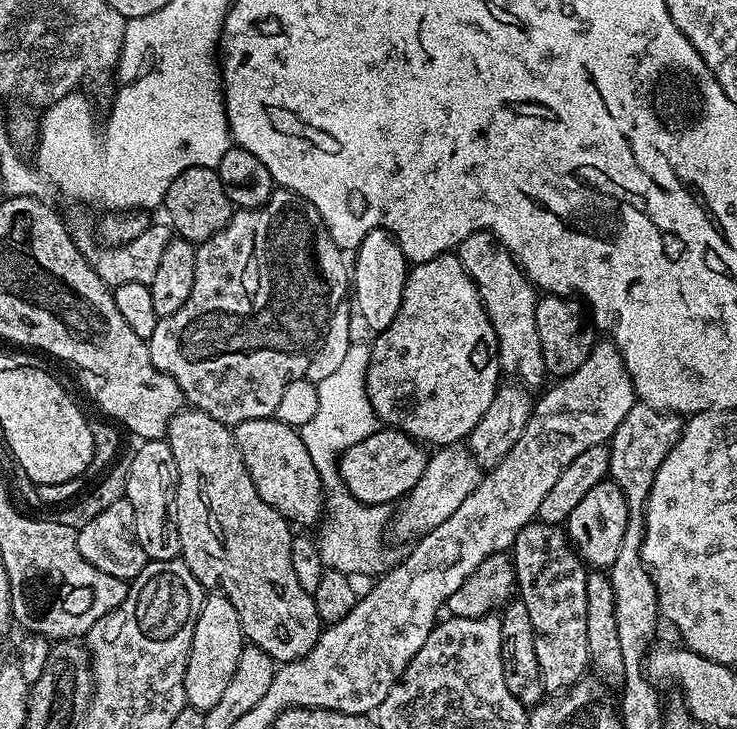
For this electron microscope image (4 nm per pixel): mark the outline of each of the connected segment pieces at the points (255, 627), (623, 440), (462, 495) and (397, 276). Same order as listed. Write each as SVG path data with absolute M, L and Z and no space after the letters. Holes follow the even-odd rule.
M182 410L168 423L166 439L176 463L174 519L184 565L205 590L215 590L230 598L230 606L238 610L238 622L244 631L245 641L251 647L262 649L270 659L280 664L308 656L318 642L322 625L312 594L302 590L294 574L294 565L290 562L294 532L278 510L262 502L242 462L233 429L210 418L210 414L205 412Z
M639 402L633 404L630 413L626 414L626 418L618 426L608 444L611 454L609 477L623 490L629 518L636 518L638 524L645 524L644 507L648 503L650 490L653 488L654 474L665 461L666 455L670 454L670 450L677 444L684 425L683 419L677 414L661 412L659 416L656 416L658 409L648 412L648 407L648 404ZM660 424L668 424L668 428L664 428L668 436L660 436L660 432L656 432Z
M463 443L437 447L429 455L422 478L418 478L411 492L399 501L400 509L395 509L390 521L391 535L412 542L434 530L434 526L442 526L442 522L446 522L446 518L450 518L450 514L454 514L454 510L458 510L458 506L466 502L466 498L470 498L472 491L480 485L481 479L480 464Z
M376 228L370 234L366 234L366 238L362 238L362 242L354 249L356 261L350 264L350 304L353 309L364 319L366 327L372 331L372 334L384 332L390 322L394 322L394 318L398 314L398 306L402 306L402 290L406 286L406 278L410 271L410 261L404 257L404 252L398 246L395 236L385 230L385 228Z

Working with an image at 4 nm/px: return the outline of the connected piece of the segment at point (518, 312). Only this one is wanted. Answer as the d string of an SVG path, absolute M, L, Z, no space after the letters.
M471 232L455 249L454 254L462 262L466 274L475 282L484 303L486 314L494 326L498 338L501 373L510 375L529 389L536 390L546 380L544 359L538 342L536 325L537 289L524 274L524 269L489 232Z

